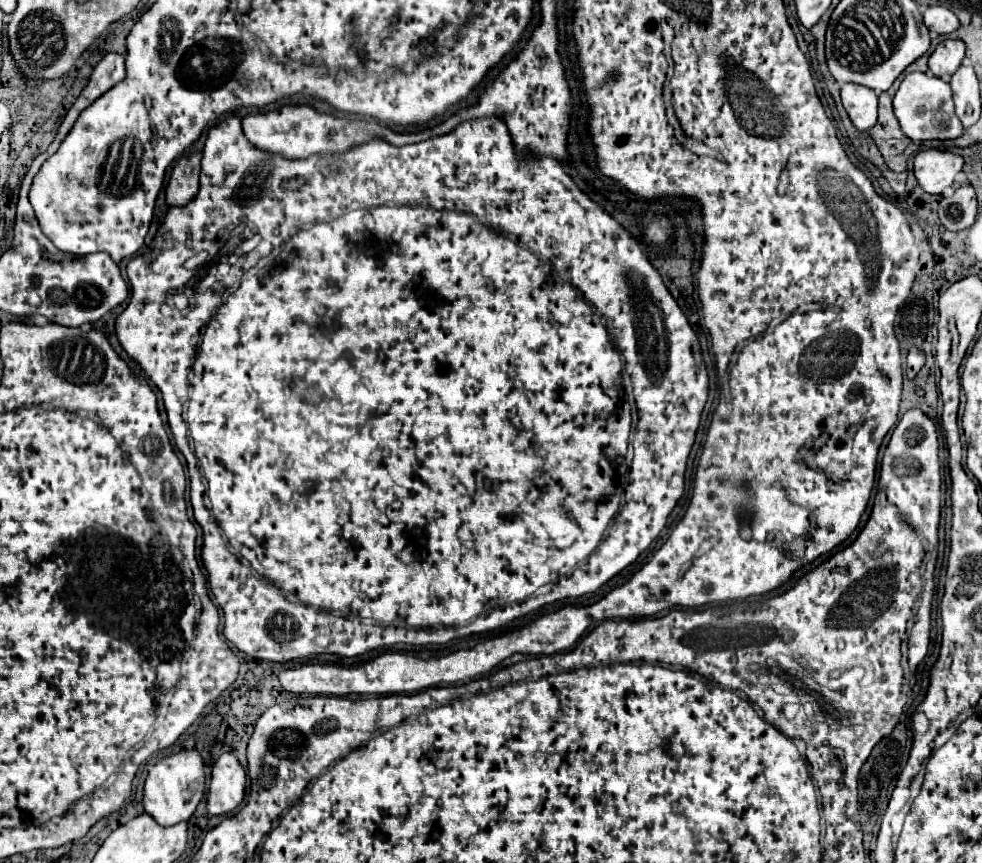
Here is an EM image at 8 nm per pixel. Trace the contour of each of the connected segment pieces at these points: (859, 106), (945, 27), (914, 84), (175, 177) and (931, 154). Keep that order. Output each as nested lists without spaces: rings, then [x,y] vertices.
[[[844,84],[842,86],[842,104],[852,120],[852,124],[868,132],[876,122],[876,108],[878,108],[878,94],[872,88],[860,84]]]
[[[928,6],[924,8],[922,16],[924,16],[924,24],[928,26],[928,30],[936,34],[952,34],[960,26],[956,14],[942,6]]]
[[[928,72],[906,74],[894,96],[894,114],[900,122],[902,132],[912,140],[932,140],[932,138],[948,140],[958,138],[964,132],[962,122],[958,122],[958,116],[954,114],[950,84]]]
[[[200,152],[184,154],[172,170],[170,182],[166,186],[166,202],[170,208],[186,206],[198,194],[198,174],[200,174]]]
[[[936,148],[922,150],[914,158],[916,180],[928,194],[942,194],[944,188],[952,186],[962,166],[964,166],[962,156]]]

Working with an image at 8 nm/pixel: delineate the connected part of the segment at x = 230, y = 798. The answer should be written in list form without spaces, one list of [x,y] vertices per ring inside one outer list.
[[[224,752],[212,766],[208,786],[208,814],[222,816],[232,812],[246,794],[246,770],[234,752]]]

